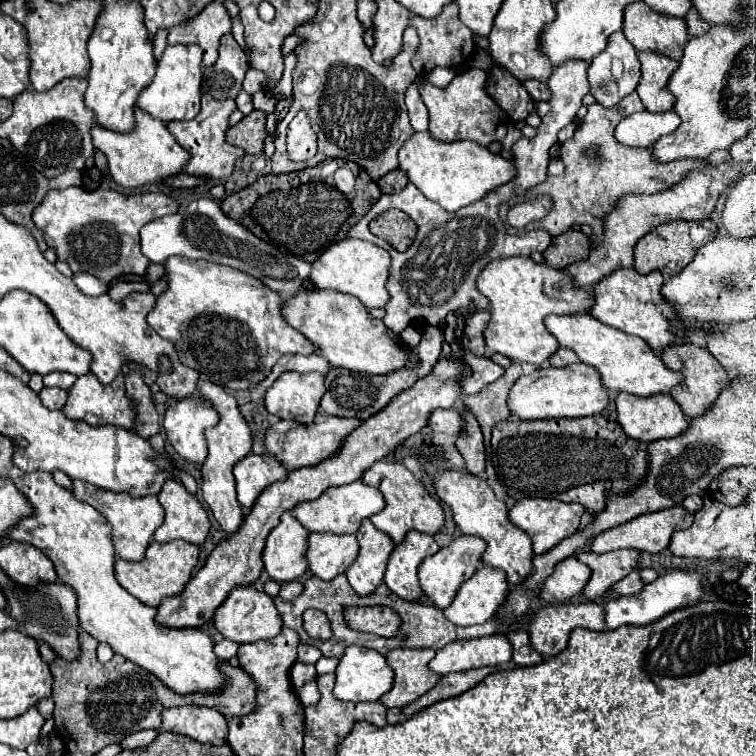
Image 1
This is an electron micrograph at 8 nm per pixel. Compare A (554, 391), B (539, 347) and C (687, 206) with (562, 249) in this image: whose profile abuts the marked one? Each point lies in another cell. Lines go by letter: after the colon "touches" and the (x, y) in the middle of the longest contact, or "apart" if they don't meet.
A: apart
B: touches (553, 266)
C: touches (580, 260)

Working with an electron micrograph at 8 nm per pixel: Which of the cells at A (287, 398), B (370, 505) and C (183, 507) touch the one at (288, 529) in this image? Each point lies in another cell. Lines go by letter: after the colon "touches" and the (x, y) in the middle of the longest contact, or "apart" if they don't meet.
A: apart
B: touches (299, 522)
C: apart

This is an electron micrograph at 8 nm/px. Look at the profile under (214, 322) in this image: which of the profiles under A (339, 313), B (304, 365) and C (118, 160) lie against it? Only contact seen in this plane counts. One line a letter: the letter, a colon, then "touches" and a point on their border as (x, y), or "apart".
A: touches (297, 329)
B: touches (282, 356)
C: apart

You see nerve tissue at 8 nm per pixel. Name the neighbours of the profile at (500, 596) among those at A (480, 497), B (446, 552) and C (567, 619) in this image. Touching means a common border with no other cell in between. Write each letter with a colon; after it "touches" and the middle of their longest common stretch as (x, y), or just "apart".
A: touches (502, 569)
B: touches (461, 584)
C: apart

